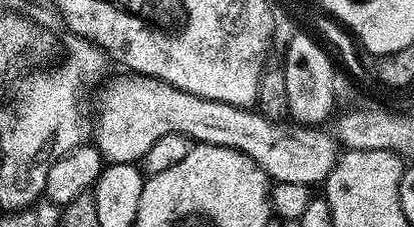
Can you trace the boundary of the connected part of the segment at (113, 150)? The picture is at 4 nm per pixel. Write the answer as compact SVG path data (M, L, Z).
M126 74L126 79L117 79L105 91L101 99L101 112L95 115L95 146L101 151L101 158L106 164L137 163L144 160L147 149L159 141L159 137L183 135L194 144L223 145L236 151L242 151L255 165L265 170L274 184L294 182L312 188L313 183L324 184L325 178L333 168L335 150L333 139L325 131L317 131L313 125L298 125L293 121L274 121L261 114L260 110L249 107L227 105L223 101L200 99L197 95L187 93L183 89L175 89L175 85L164 83L162 79L146 75Z

